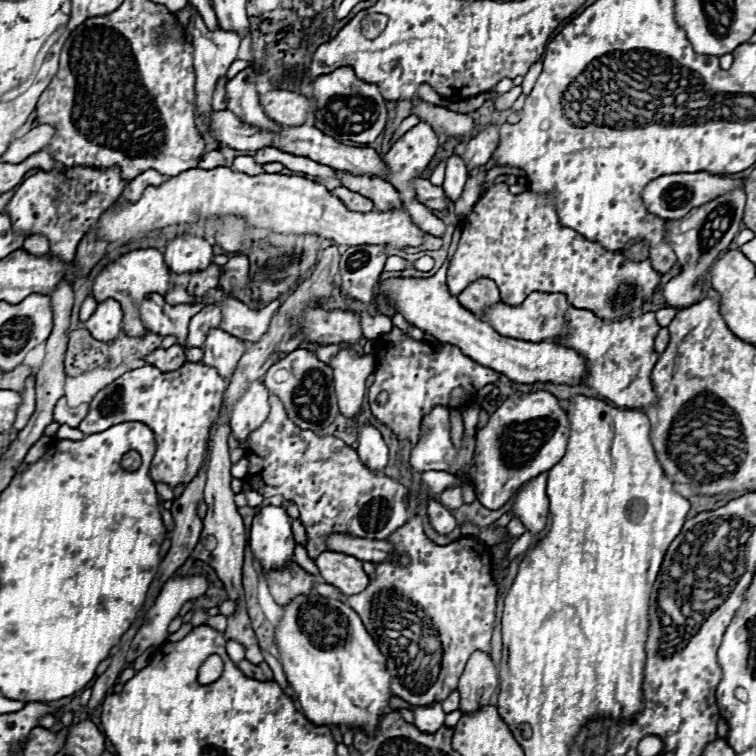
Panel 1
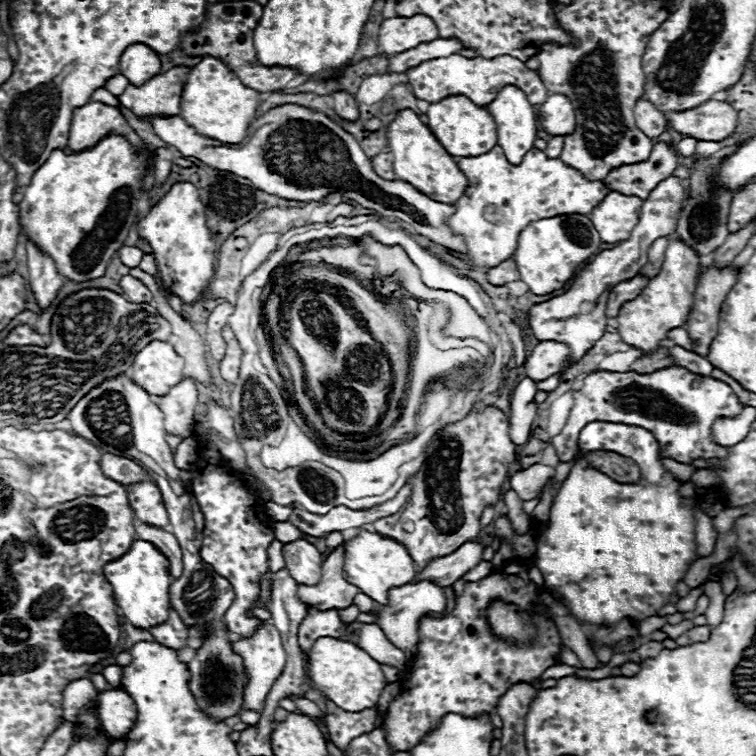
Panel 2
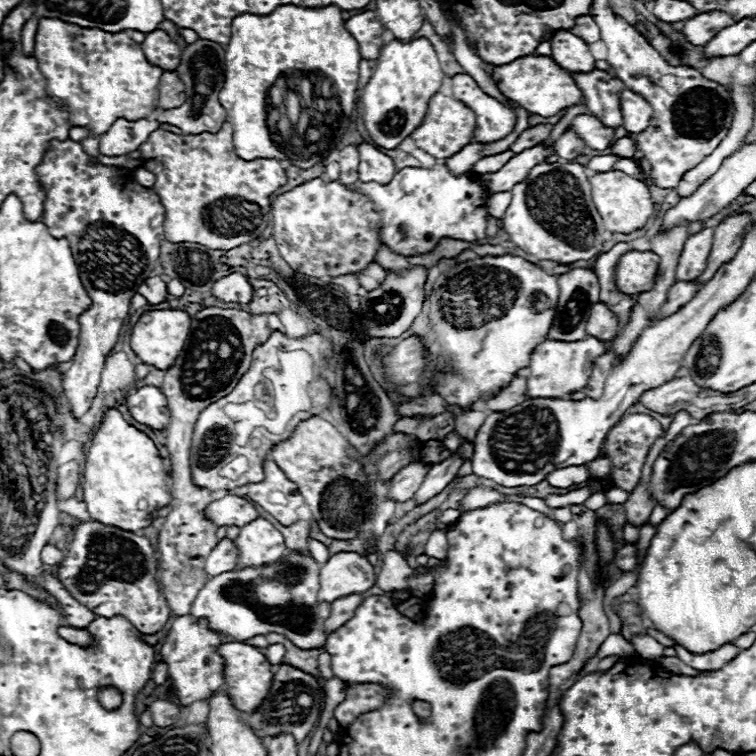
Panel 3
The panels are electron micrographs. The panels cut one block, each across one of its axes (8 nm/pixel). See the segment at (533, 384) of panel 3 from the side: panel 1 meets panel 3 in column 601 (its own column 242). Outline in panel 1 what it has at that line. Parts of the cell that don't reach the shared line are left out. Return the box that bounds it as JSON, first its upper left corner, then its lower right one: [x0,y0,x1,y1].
[204,330,246,376]

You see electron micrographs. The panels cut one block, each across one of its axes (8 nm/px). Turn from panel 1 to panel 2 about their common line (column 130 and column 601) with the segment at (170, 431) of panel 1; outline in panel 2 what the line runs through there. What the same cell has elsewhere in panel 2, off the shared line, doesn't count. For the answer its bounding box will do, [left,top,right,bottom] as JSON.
[552,366,742,464]

